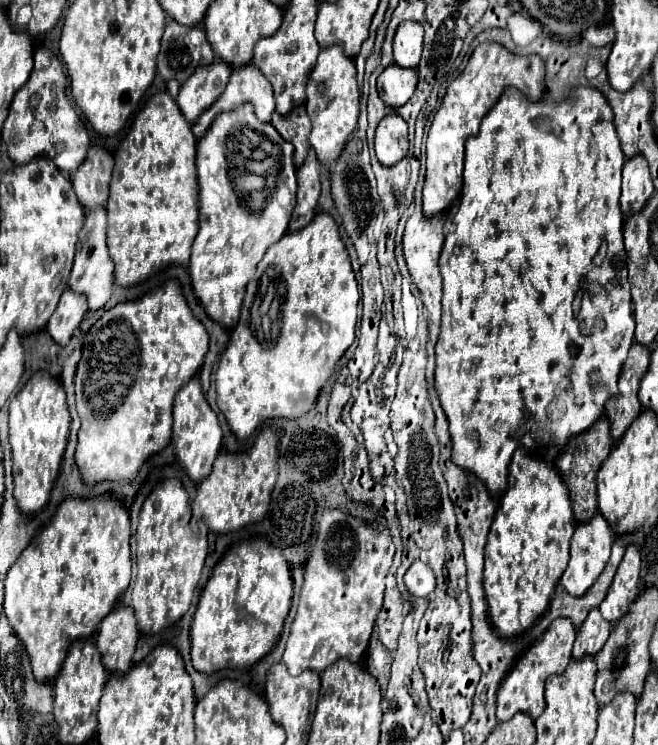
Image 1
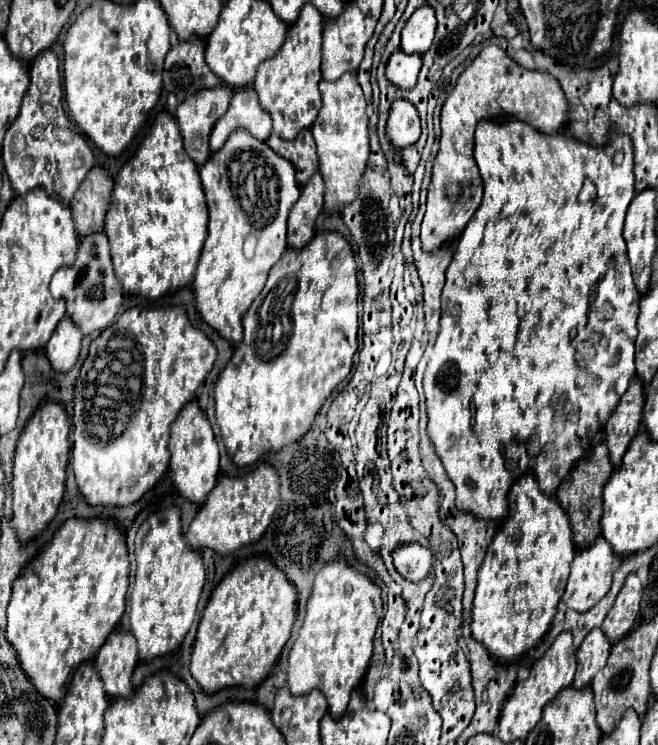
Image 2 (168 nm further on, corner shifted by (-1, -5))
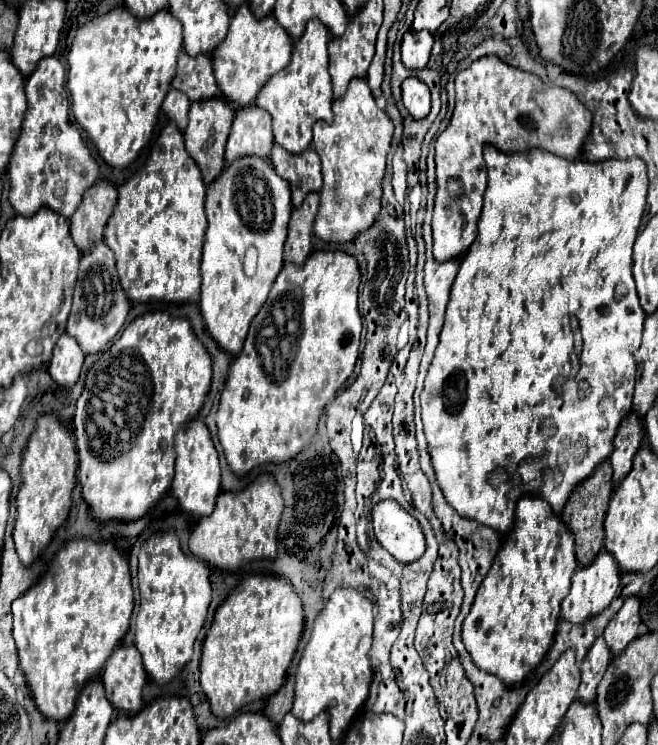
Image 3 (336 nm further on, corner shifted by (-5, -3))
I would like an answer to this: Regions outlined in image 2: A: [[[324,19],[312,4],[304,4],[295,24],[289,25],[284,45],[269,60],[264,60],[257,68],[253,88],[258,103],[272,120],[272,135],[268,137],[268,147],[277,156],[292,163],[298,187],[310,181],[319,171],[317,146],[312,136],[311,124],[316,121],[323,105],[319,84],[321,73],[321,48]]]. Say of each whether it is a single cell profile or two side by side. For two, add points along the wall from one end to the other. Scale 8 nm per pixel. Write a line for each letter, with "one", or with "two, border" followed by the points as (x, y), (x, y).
A: two, border (308, 129), (305, 128), (293, 139), (284, 139), (273, 134)

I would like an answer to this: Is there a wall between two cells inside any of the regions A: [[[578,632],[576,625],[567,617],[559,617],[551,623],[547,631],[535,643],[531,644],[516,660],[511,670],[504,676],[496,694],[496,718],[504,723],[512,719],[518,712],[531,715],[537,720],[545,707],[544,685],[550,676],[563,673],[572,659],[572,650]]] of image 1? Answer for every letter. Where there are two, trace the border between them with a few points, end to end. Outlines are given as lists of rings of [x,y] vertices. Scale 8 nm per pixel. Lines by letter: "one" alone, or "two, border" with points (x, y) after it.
A: one

